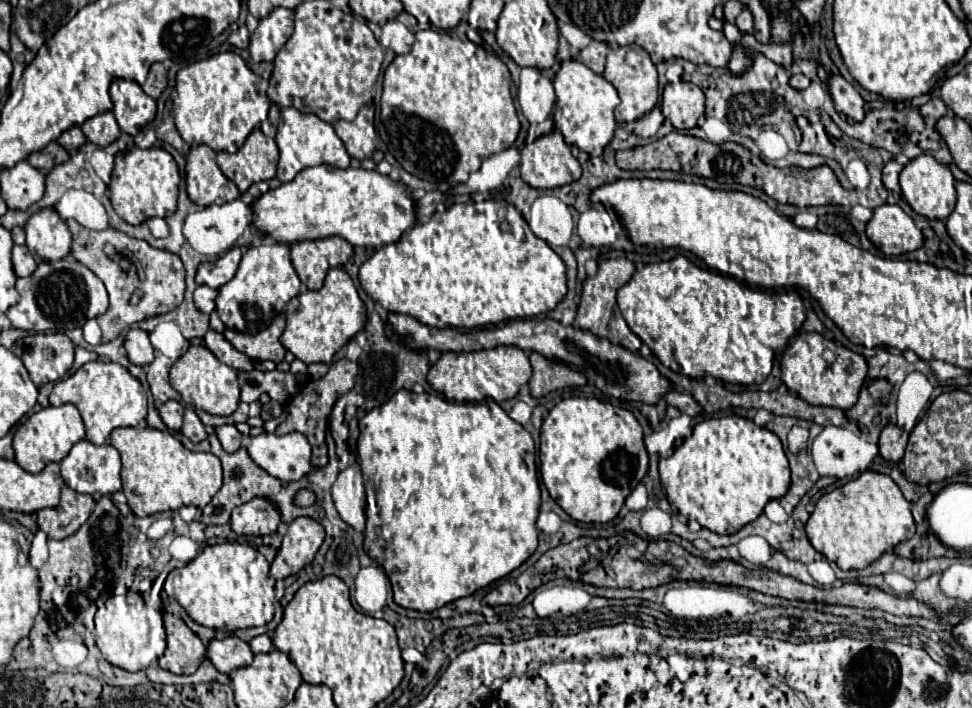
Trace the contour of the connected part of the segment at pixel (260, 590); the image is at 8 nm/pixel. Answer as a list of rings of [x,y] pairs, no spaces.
[[[239,542],[205,546],[195,560],[169,573],[163,590],[169,597],[177,598],[197,624],[215,630],[227,628],[235,632],[239,628],[265,626],[275,614],[275,590],[269,582],[269,562],[255,548]]]

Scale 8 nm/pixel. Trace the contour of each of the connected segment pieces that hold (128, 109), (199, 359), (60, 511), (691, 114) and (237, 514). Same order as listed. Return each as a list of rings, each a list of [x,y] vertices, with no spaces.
[[[115,80],[109,94],[113,100],[113,114],[123,132],[135,136],[143,130],[145,124],[155,120],[157,104],[151,96],[143,92],[137,82]]]
[[[201,344],[189,346],[189,350],[173,364],[169,378],[171,378],[171,386],[181,394],[183,402],[197,410],[205,410],[207,414],[215,414],[215,416],[231,416],[239,406],[237,372],[231,366],[219,362],[215,354],[211,354],[211,350],[207,350]]]
[[[71,488],[61,490],[61,502],[55,508],[37,512],[39,528],[53,540],[63,540],[75,534],[91,516],[95,500],[91,494],[79,494]]]
[[[691,82],[667,84],[661,98],[661,110],[677,130],[695,128],[697,120],[705,114],[705,94]]]
[[[257,496],[247,504],[237,506],[229,524],[237,534],[243,536],[267,536],[277,532],[281,524],[281,512],[269,498]]]

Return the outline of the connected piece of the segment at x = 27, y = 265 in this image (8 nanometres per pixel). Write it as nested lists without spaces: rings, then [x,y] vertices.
[[[15,246],[13,248],[13,270],[15,270],[17,276],[33,274],[35,266],[37,266],[37,260],[27,250],[27,246]]]

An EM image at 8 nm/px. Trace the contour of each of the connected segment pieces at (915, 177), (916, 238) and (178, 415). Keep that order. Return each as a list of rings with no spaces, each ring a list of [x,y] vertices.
[[[921,154],[921,156],[913,158],[901,170],[899,184],[901,184],[901,192],[903,192],[903,198],[907,200],[907,204],[921,216],[945,220],[955,208],[955,178],[953,178],[951,170],[947,166],[935,162],[935,158],[931,158],[931,154]]]
[[[883,204],[873,210],[867,236],[887,256],[901,256],[923,246],[921,230],[895,204]]]
[[[171,400],[171,402],[165,402],[161,408],[159,408],[159,414],[163,418],[163,422],[167,424],[169,430],[179,430],[181,428],[181,422],[183,422],[183,406],[181,402],[177,400]]]

